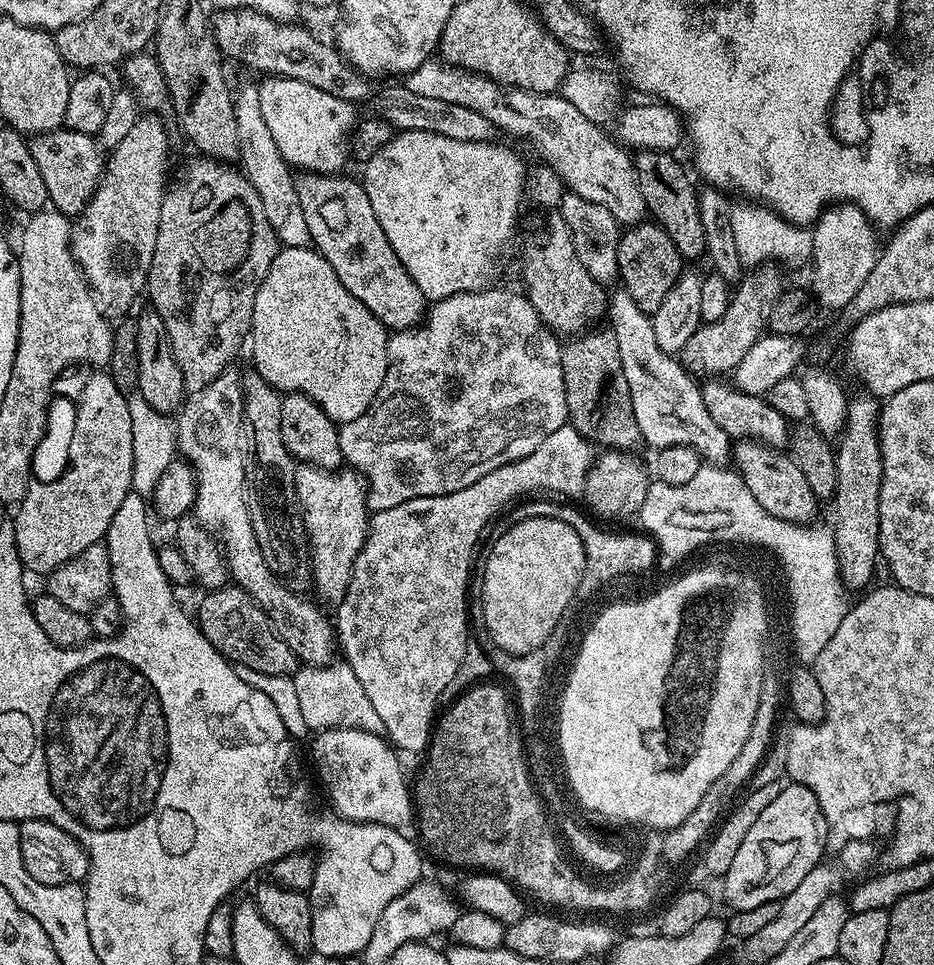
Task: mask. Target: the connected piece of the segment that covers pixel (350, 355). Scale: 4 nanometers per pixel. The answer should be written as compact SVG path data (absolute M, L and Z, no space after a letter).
M312 246L281 247L256 291L250 333L254 371L281 394L297 392L310 398L338 426L362 418L382 390L388 369L389 335L382 322L342 286L333 267Z

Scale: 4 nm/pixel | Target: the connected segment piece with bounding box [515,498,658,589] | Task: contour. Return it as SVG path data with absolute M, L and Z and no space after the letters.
M532 498L527 502L520 502L515 505L516 516L523 518L525 516L549 516L550 518L558 518L558 522L566 522L566 526L574 526L574 531L578 533L578 538L582 538L582 546L586 550L586 567L588 567L588 580L584 580L584 584L588 584L588 588L599 589L603 584L608 584L611 580L616 580L619 576L632 576L635 572L644 572L658 557L658 549L655 540L643 531L637 532L607 532L595 519L589 518L583 511L579 512L576 508L571 508L571 503L556 502L560 504L551 504L548 500L536 500L540 498Z

